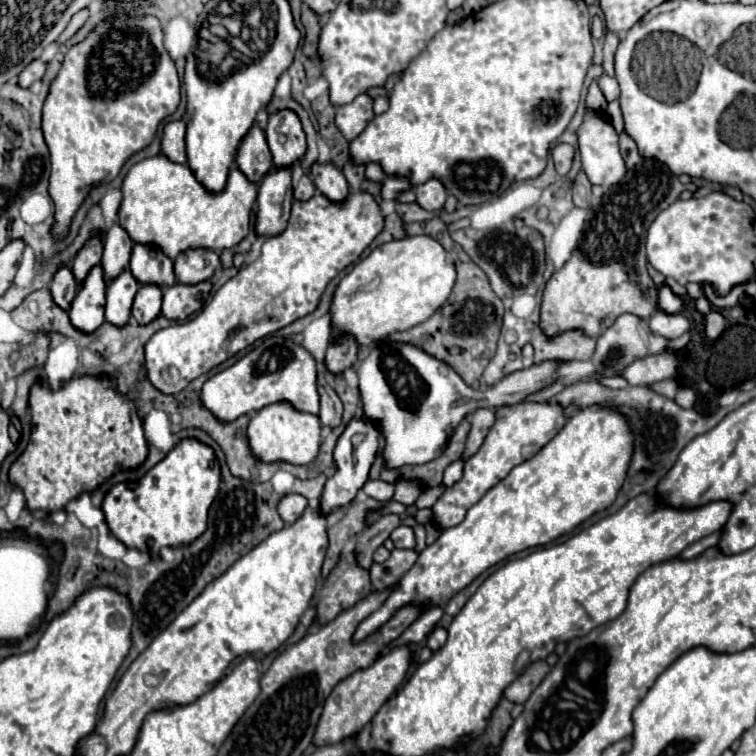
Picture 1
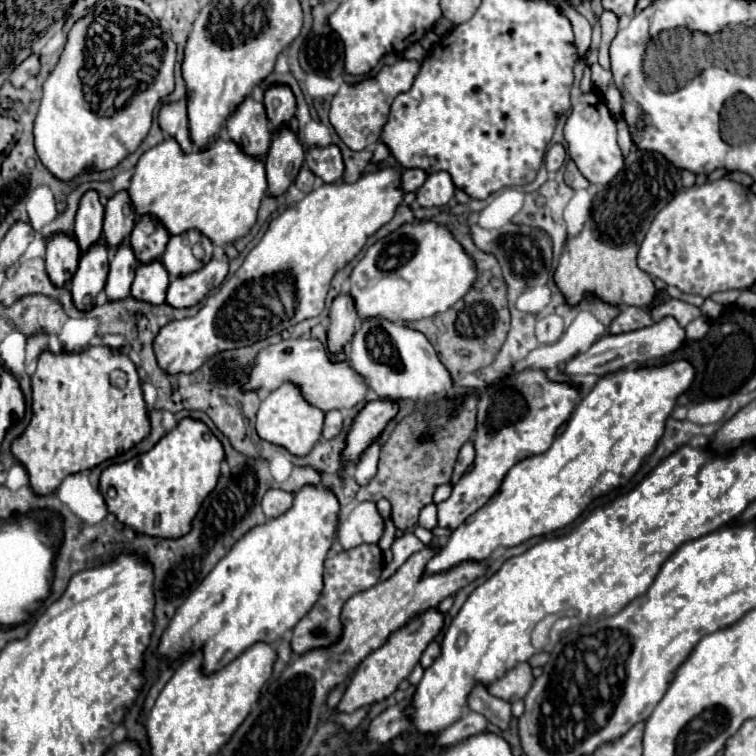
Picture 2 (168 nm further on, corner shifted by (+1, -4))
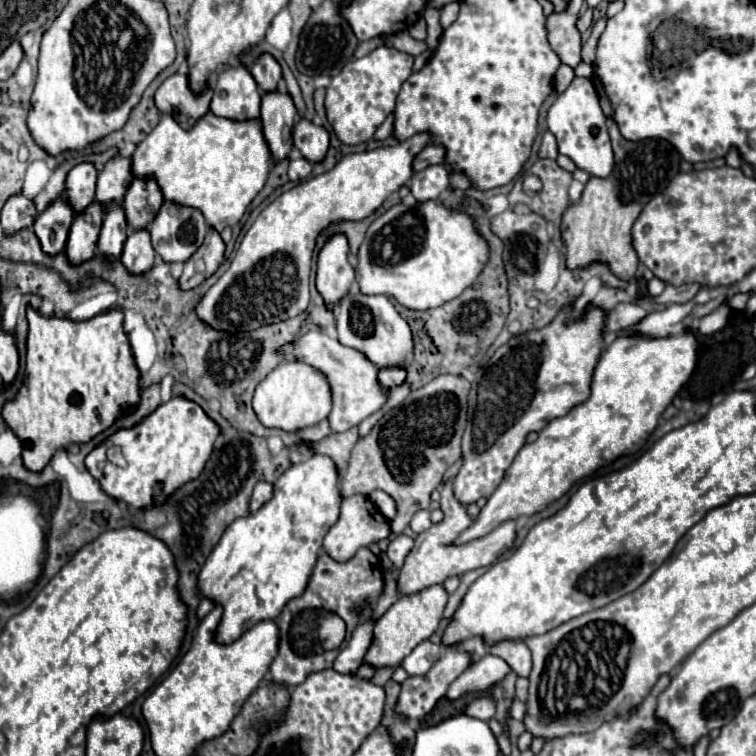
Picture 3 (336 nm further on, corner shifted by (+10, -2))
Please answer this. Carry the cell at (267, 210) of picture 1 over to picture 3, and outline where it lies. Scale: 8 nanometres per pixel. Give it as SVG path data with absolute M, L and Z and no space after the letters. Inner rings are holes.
M266 92L262 94L262 128L270 144L272 156L282 160L290 154L292 148L292 128L294 128L296 108L288 92Z

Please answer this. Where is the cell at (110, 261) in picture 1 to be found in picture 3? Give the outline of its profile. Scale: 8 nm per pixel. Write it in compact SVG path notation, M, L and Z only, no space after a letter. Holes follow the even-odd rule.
M114 156L98 174L96 200L108 206L112 200L122 200L132 182L132 158Z

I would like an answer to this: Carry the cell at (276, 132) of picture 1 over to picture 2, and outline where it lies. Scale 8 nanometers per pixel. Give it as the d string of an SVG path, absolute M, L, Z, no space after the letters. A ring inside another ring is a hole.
M271 86L265 92L263 106L275 132L283 128L283 124L289 126L295 116L295 96L287 86Z

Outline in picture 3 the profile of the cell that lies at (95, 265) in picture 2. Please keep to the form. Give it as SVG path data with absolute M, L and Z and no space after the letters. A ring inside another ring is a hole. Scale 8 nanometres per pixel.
M94 200L90 206L86 206L82 212L74 216L66 242L66 254L72 264L80 264L96 254L102 216L104 216L104 206L98 200Z

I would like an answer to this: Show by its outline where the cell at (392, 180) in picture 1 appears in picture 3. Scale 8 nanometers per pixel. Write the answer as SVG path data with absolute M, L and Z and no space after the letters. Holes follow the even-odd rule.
M428 144L414 160L414 170L424 170L432 164L444 164L446 160L446 148L442 144Z

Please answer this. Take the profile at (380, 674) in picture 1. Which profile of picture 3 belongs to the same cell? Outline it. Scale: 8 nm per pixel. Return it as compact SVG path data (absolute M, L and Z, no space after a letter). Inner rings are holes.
M442 584L420 590L418 594L402 594L388 612L374 622L374 640L364 656L364 660L376 668L398 666L404 656L408 656L420 642L428 640L440 626L444 606L448 602L448 592Z

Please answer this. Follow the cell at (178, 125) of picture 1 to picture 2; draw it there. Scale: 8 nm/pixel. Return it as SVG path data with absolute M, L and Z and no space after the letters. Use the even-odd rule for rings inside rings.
M179 100L173 104L167 104L159 112L159 126L165 134L175 136L177 144L183 148L183 152L193 152L195 146L189 138L189 124L187 124L187 102Z

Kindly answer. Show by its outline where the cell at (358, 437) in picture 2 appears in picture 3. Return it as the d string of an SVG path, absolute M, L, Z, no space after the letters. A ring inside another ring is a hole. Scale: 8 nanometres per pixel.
M386 366L386 368L380 368L378 378L380 378L380 384L384 388L392 388L392 386L398 386L398 384L402 384L406 380L406 370L404 368L388 368Z

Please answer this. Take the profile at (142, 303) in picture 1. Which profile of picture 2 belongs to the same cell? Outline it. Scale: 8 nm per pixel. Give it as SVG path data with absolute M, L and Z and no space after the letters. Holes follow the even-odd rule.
M155 260L151 264L141 264L137 268L137 274L131 286L131 296L135 296L135 300L143 300L153 306L163 304L167 286L169 286L169 274L163 268L163 264Z

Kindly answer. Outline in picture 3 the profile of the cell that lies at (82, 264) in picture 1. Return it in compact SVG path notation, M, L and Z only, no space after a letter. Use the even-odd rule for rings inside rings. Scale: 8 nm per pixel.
M92 162L76 164L66 178L66 196L74 212L82 212L90 202L94 202L96 190L96 166Z

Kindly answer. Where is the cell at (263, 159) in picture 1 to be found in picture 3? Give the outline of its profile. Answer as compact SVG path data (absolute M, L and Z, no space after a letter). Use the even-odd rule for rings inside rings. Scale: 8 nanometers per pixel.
M242 64L226 66L216 76L210 110L216 116L248 120L260 116L260 90L250 70Z

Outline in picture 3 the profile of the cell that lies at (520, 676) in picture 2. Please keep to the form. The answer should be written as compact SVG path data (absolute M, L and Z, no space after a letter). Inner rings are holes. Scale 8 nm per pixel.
M492 654L482 656L478 662L474 662L468 670L464 670L446 690L448 700L456 700L466 692L486 692L500 684L504 676L510 672L510 666Z

